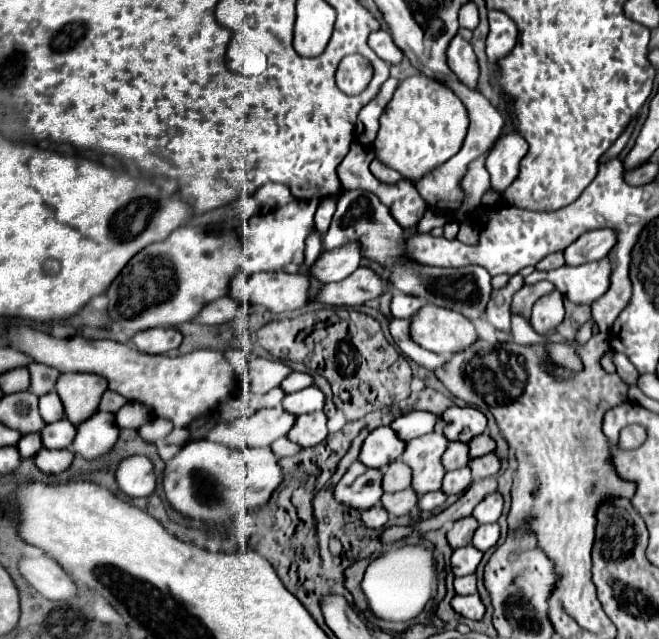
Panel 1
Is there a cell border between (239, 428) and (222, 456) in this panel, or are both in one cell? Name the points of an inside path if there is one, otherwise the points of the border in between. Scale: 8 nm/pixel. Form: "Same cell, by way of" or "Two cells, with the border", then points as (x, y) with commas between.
Two cells, with the border (208, 439), (210, 441), (213, 441), (214, 443), (219, 443), (220, 445), (225, 445), (226, 447), (241, 450), (269, 447)

